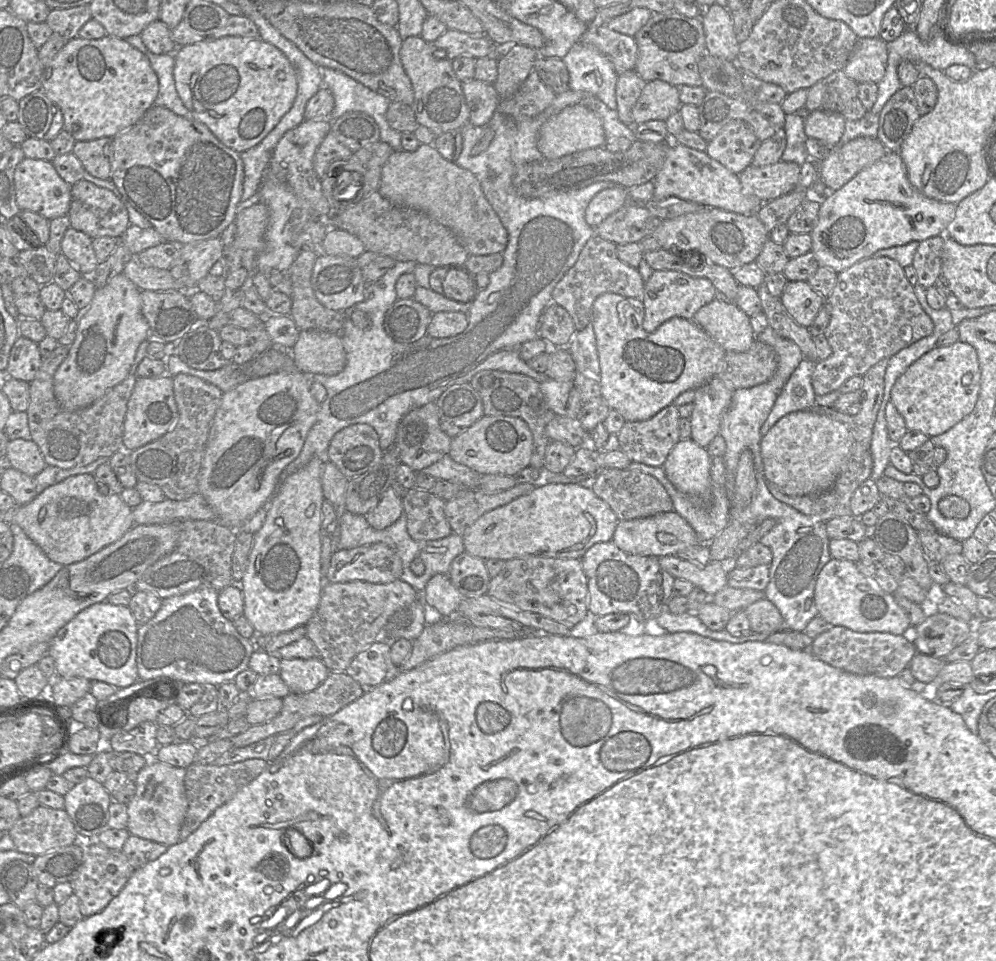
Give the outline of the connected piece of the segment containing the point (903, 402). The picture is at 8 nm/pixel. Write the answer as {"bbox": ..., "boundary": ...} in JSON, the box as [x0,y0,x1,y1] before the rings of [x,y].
{"bbox":[890,341,980,438],"boundary":[[[957,341],[945,347],[935,346],[896,380],[890,393],[890,401],[904,418],[909,431],[918,431],[930,438],[945,433],[972,412],[978,400],[980,379],[978,356],[970,344]]]}

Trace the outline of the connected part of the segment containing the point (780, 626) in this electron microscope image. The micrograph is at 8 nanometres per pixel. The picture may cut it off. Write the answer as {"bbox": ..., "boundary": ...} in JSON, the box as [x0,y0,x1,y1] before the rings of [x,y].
{"bbox":[742,599,784,634],"boundary":[[[768,599],[758,600],[742,610],[753,633],[772,634],[784,629],[784,620],[778,608]]]}

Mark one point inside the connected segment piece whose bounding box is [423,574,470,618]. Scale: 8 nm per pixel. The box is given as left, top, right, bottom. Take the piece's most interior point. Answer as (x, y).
(440, 594)

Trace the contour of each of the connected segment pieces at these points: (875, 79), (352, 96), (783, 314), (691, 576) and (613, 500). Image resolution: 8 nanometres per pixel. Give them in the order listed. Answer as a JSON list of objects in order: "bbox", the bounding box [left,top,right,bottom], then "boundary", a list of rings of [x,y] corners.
[{"bbox":[842,36,887,83],"boundary":[[[879,36],[858,38],[842,71],[856,83],[878,83],[885,75],[887,60],[887,43]]]},{"bbox":[321,67,402,151],"boundary":[[[327,67],[321,69],[323,86],[328,88],[334,97],[334,109],[331,113],[331,116],[329,117],[330,120],[339,118],[348,112],[366,113],[371,116],[379,126],[380,140],[389,144],[394,149],[394,151],[402,149],[402,133],[392,129],[386,119],[386,112],[391,103],[391,101],[387,97],[371,90],[370,88],[364,86],[360,82],[356,81],[355,79],[351,78],[341,71]]]},{"bbox":[756,282,819,362],"boundary":[[[765,282],[756,288],[769,326],[780,336],[795,342],[801,349],[804,358],[813,362],[819,361],[817,348],[808,328],[798,324],[788,313],[780,297],[772,295]]]},{"bbox":[658,555,732,596],"boundary":[[[668,555],[658,559],[662,571],[670,573],[675,579],[691,582],[709,596],[715,595],[727,586],[729,563],[732,563],[710,561],[707,565],[695,565],[676,555]]]},{"bbox":[592,469,673,521],"boundary":[[[599,469],[592,490],[610,506],[619,521],[652,517],[673,510],[673,502],[663,485],[653,476],[639,471]]]}]

